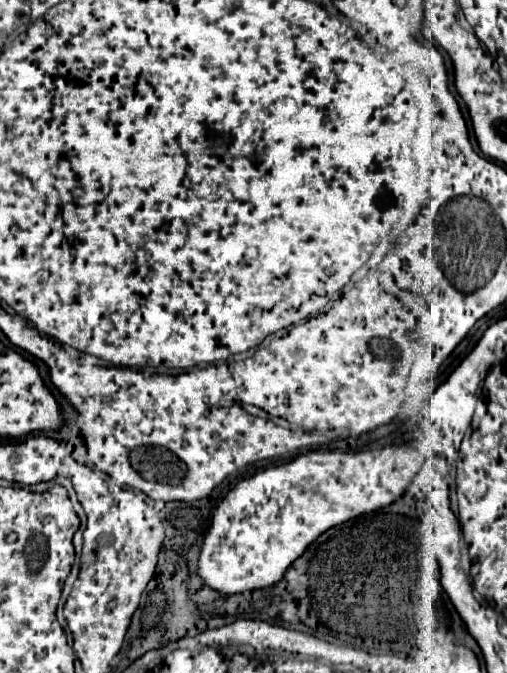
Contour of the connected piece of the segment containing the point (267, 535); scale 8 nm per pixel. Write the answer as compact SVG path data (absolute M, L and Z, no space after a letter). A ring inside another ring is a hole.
M387 446L383 450L369 452L340 452L339 449L309 450L296 456L289 464L273 466L257 472L255 476L241 480L215 508L211 528L203 538L199 554L199 576L207 586L219 590L221 594L237 594L245 590L267 588L281 580L283 572L305 552L305 548L325 530L347 522L365 512L379 510L393 500L397 500L413 472L401 472L403 468L421 468L423 458L417 450L407 446Z

